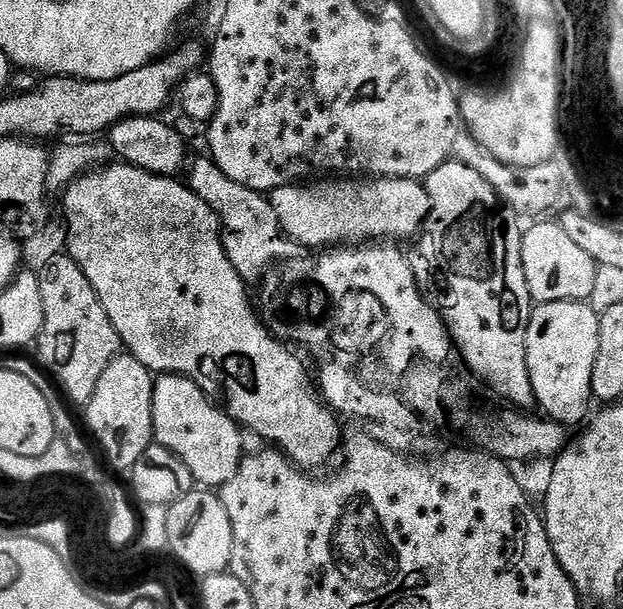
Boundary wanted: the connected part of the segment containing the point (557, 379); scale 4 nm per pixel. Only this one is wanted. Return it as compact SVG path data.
M556 301L555 303L537 304L530 312L528 329L526 330L526 360L528 373L534 390L534 402L545 418L562 424L567 429L585 424L591 414L592 404L592 369L596 365L596 353L600 345L599 312L590 308L589 302L573 303L572 301Z

